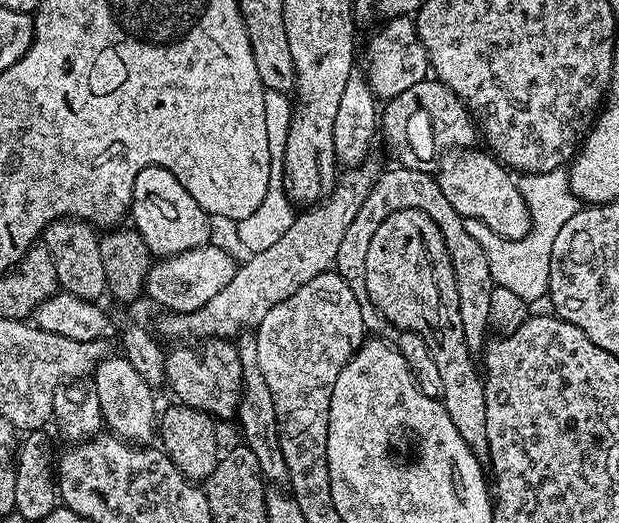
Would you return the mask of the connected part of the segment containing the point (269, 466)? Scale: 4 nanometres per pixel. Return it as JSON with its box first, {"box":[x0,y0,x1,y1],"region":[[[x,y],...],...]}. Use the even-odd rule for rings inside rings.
{"box":[237,335,288,487],"region":[[[243,335],[238,338],[239,362],[243,372],[243,386],[239,396],[237,422],[243,432],[242,444],[257,455],[259,471],[268,482],[283,487],[288,484],[287,464],[279,450],[279,424],[277,423],[277,407],[273,407],[273,395],[265,383],[265,375],[261,375],[261,367],[257,367],[257,343],[254,336]]]}

